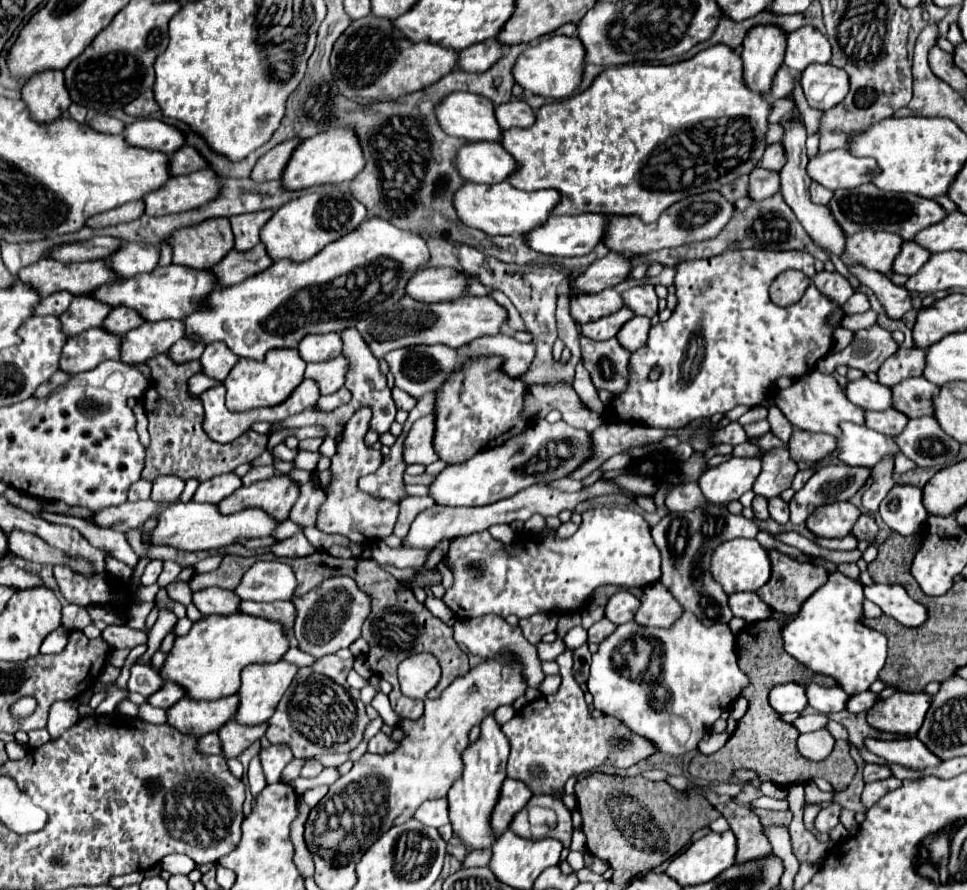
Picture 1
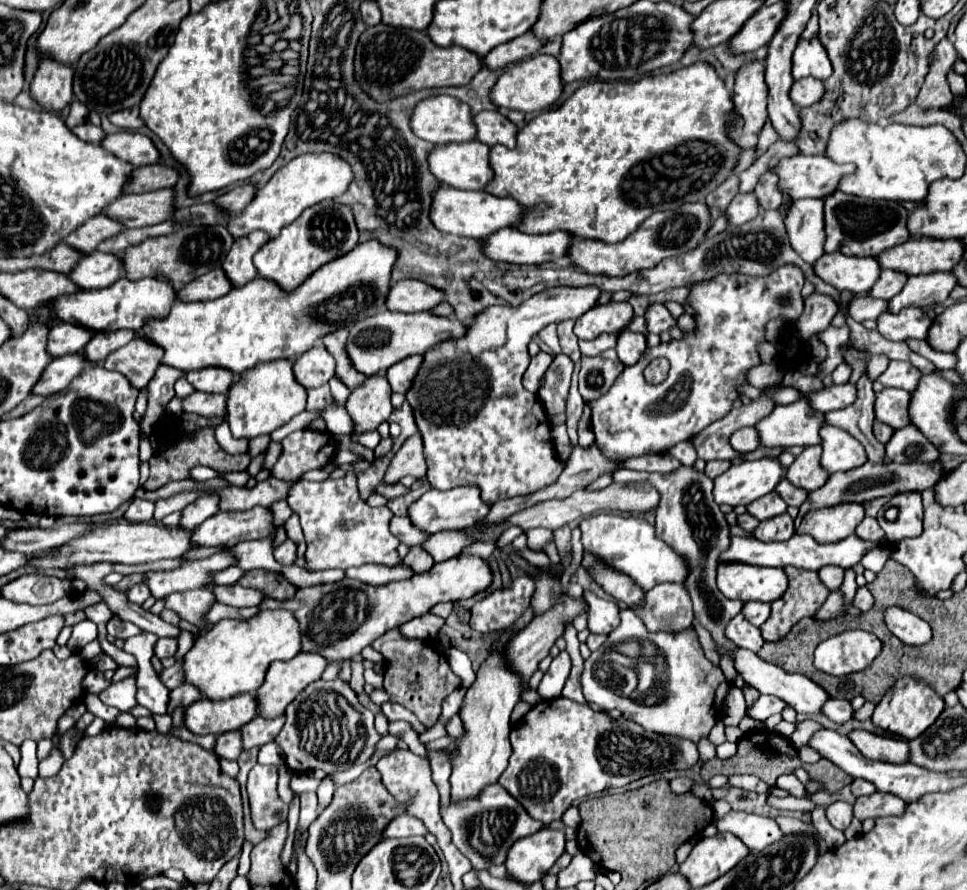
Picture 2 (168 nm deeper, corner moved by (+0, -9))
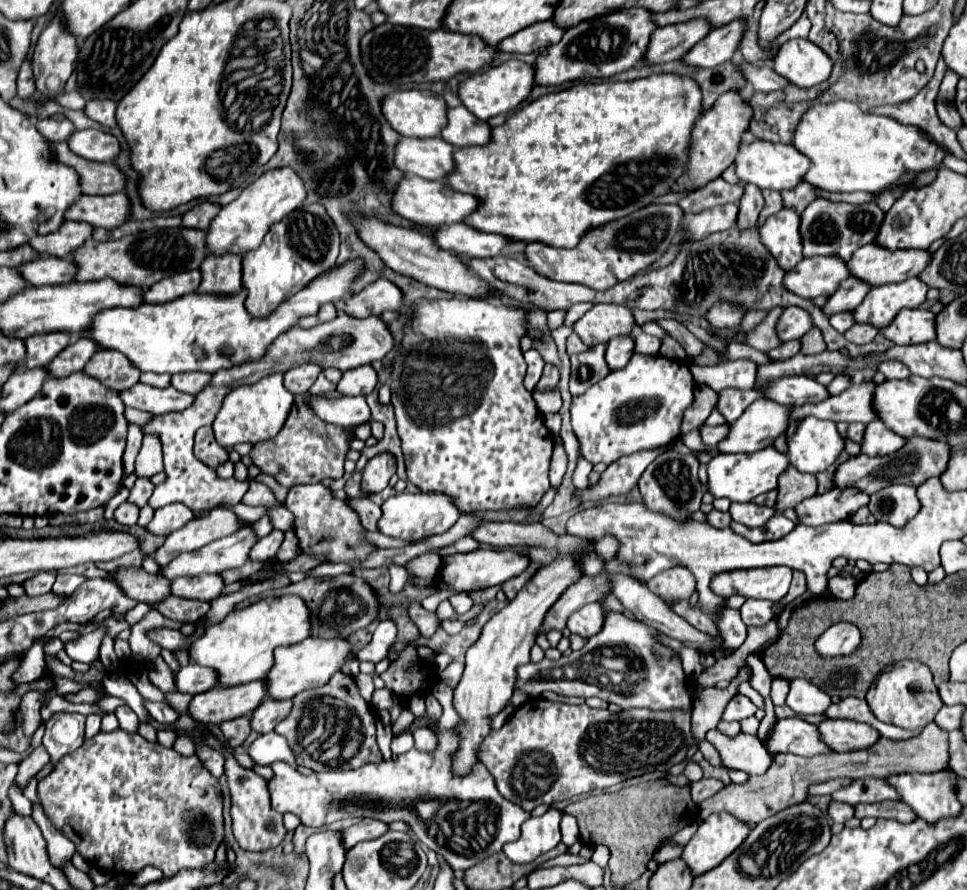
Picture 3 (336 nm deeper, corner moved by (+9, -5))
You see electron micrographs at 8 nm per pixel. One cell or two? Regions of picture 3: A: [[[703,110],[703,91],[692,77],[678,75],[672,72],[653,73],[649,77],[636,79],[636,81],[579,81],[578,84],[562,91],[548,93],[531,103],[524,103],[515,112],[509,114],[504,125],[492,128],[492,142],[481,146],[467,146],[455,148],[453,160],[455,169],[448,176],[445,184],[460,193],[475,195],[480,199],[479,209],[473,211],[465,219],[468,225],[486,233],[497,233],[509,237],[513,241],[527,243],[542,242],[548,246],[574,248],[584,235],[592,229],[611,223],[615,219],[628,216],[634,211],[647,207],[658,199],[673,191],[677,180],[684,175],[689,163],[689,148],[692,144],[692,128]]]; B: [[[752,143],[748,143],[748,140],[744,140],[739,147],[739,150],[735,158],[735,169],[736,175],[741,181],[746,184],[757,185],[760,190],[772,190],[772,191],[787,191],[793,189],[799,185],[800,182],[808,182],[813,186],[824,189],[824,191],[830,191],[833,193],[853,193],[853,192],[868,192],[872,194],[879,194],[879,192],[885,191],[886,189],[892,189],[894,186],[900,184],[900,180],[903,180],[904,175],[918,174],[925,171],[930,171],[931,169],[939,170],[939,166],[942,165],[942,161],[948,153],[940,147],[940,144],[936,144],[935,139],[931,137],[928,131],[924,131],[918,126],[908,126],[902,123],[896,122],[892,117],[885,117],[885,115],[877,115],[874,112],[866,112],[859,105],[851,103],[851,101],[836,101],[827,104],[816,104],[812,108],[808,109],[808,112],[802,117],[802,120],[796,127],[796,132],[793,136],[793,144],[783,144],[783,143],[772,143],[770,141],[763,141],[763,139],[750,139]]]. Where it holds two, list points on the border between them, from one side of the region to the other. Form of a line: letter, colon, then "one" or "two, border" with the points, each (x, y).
A: one
B: two, border (792, 146), (811, 161), (811, 165), (803, 177), (805, 181)

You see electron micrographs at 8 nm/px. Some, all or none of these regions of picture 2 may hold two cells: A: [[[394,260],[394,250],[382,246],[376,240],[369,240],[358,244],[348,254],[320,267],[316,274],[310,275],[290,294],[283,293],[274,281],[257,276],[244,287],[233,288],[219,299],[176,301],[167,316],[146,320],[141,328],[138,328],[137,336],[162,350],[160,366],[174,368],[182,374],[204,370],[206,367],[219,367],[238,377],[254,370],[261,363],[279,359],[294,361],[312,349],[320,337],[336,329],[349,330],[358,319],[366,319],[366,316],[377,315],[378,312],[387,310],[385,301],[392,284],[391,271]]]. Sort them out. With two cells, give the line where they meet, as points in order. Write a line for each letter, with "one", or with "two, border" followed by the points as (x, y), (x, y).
A: one

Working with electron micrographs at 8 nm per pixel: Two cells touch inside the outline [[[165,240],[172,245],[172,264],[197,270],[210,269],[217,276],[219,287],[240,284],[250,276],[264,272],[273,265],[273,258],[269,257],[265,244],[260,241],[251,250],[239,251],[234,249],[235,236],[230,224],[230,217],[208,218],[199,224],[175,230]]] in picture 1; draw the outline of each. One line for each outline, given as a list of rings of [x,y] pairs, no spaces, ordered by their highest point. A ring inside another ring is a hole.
[[[230,217],[208,218],[199,224],[175,230],[165,239],[172,245],[172,264],[197,270],[208,270],[223,261],[235,247],[235,236],[230,224]]]
[[[260,241],[254,248],[247,251],[233,249],[223,261],[210,270],[219,280],[219,287],[234,286],[264,272],[273,265],[273,258],[269,257],[265,244]]]

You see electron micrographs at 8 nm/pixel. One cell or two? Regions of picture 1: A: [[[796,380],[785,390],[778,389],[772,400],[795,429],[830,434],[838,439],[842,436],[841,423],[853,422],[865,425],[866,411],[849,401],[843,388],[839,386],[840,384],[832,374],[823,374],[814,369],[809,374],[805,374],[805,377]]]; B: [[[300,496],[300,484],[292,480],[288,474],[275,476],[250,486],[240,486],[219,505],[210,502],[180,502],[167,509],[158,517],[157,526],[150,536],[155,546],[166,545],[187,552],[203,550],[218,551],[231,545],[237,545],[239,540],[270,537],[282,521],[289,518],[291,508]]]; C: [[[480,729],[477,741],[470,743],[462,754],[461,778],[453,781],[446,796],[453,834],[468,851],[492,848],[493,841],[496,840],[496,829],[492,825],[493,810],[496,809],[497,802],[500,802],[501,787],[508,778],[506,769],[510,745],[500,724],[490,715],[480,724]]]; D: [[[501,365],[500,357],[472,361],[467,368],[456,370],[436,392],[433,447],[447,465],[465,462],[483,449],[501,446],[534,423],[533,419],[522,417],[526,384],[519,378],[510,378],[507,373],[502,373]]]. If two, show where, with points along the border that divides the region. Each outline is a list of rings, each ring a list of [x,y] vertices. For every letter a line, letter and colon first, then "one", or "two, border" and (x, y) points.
A: one
B: two, border (219, 505), (219, 510), (222, 513), (231, 513), (245, 506), (259, 506), (282, 520)
C: one
D: one

